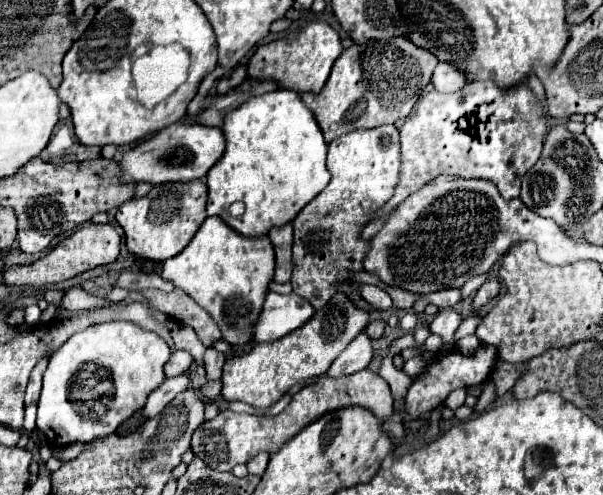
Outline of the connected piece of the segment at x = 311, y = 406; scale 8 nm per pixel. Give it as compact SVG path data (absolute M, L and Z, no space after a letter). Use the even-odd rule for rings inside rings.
M367 368L351 376L341 376L341 378L321 376L317 384L307 386L301 392L297 392L291 404L287 406L287 410L277 416L251 416L251 414L235 414L231 410L221 410L213 420L203 422L195 430L191 448L195 456L199 456L211 468L219 472L229 472L237 464L247 464L259 452L275 454L285 442L289 442L289 438L293 438L305 426L309 426L309 422L315 422L321 414L341 410L345 406L367 408L381 422L387 422L393 416L393 396L391 396L389 384Z

